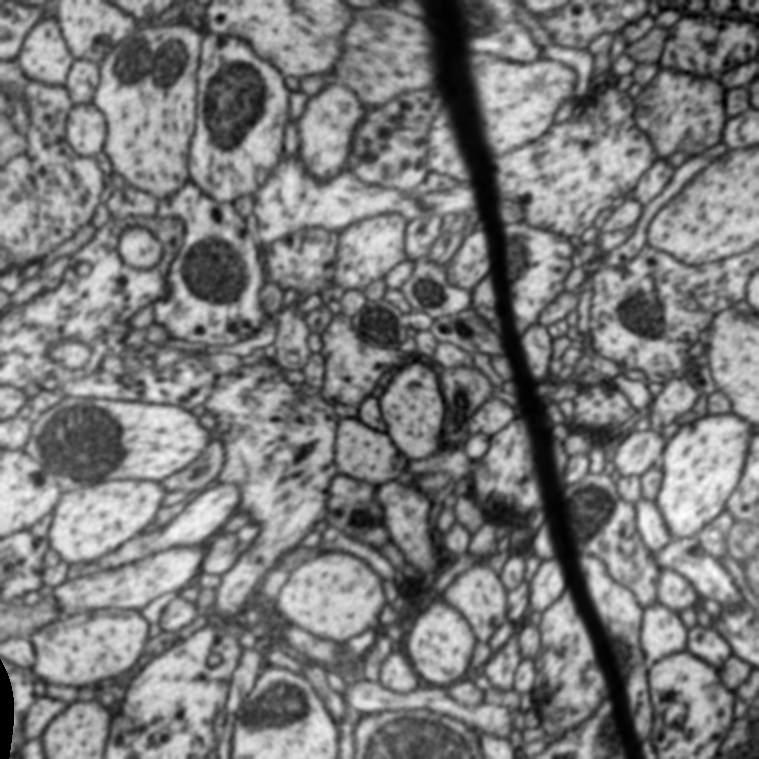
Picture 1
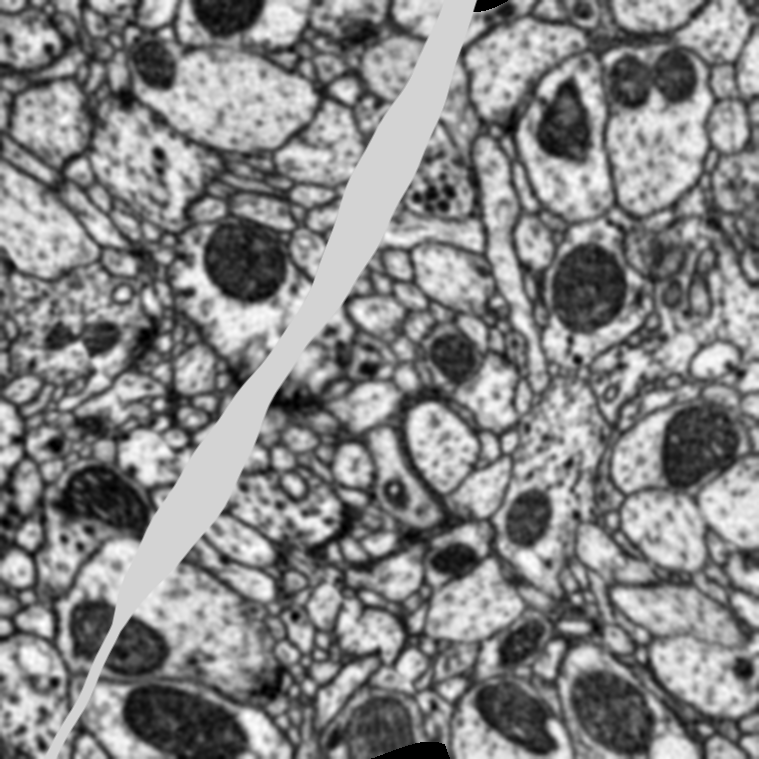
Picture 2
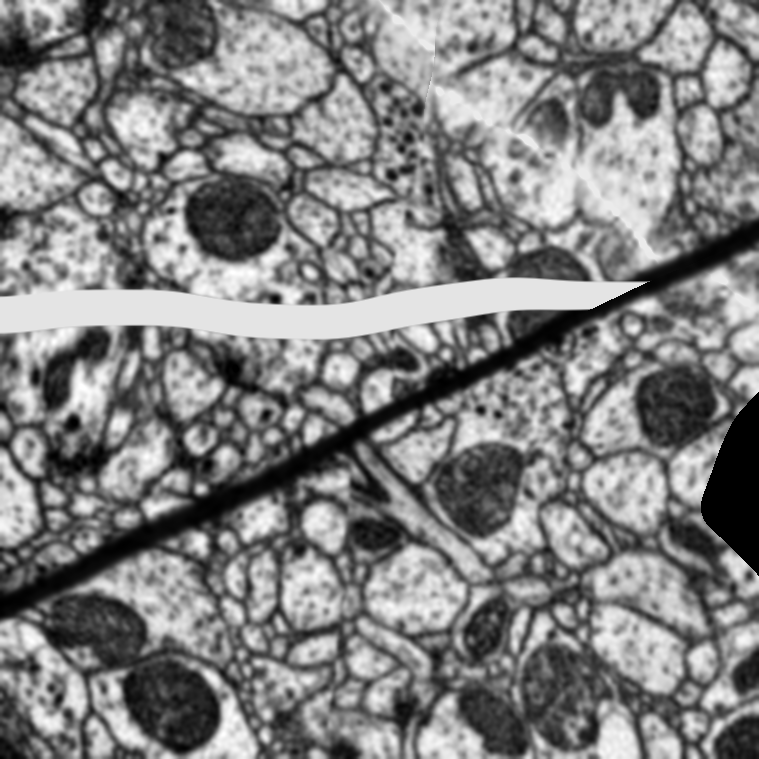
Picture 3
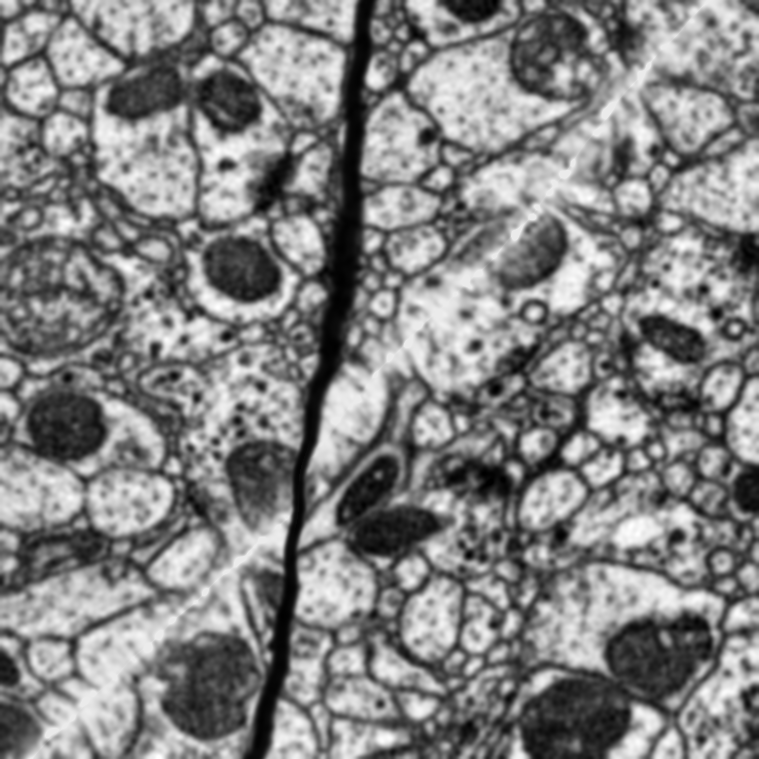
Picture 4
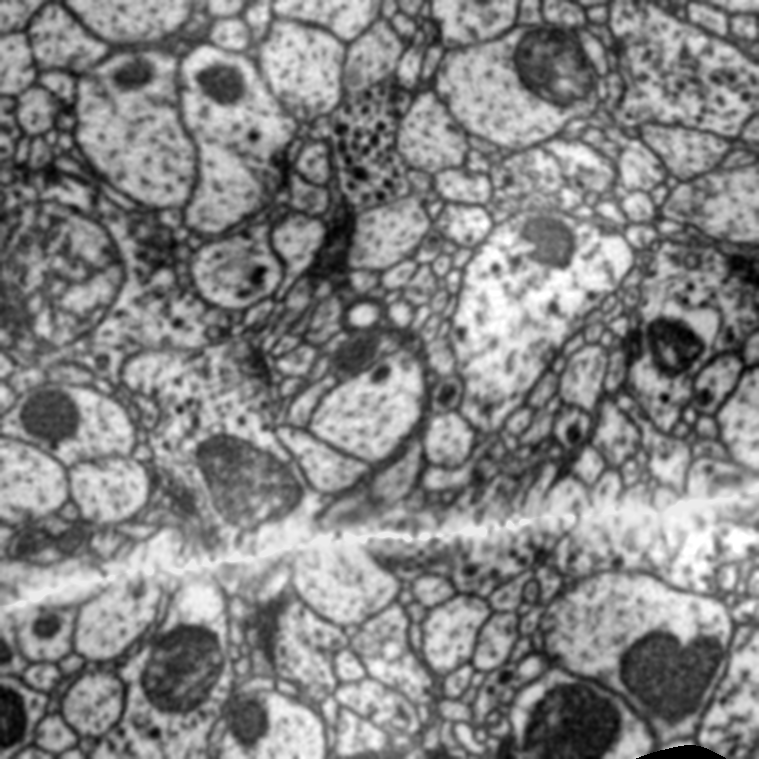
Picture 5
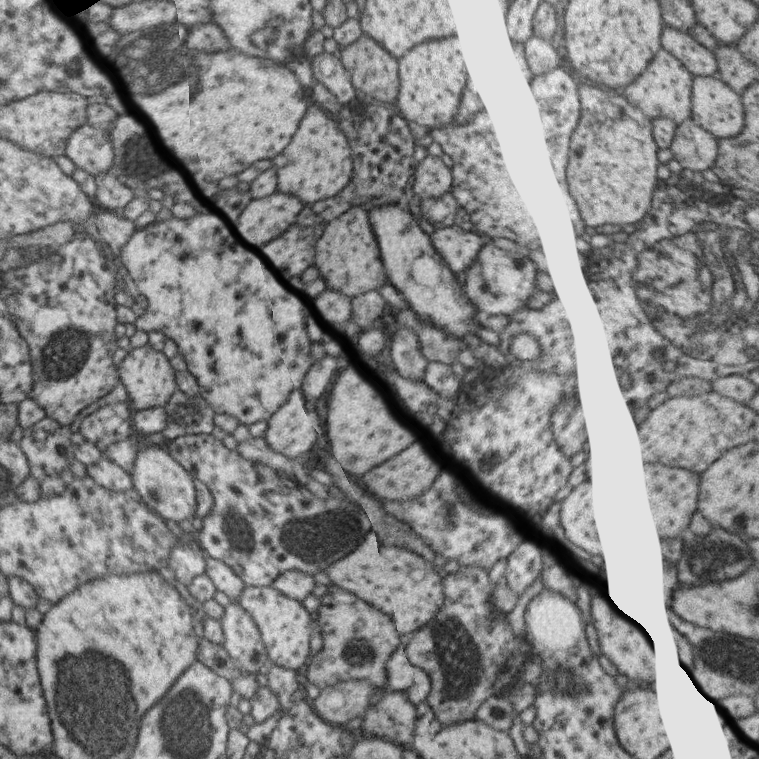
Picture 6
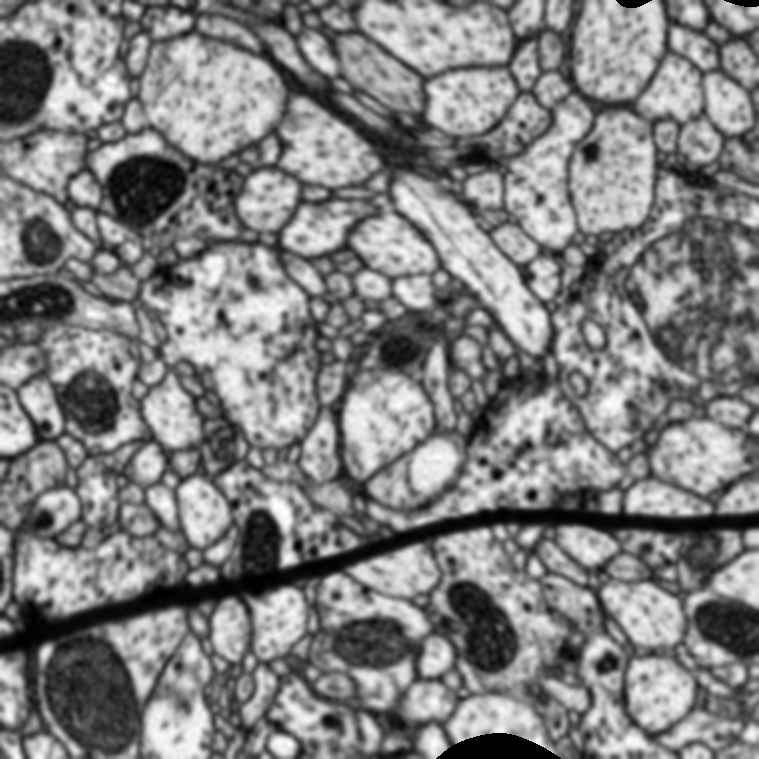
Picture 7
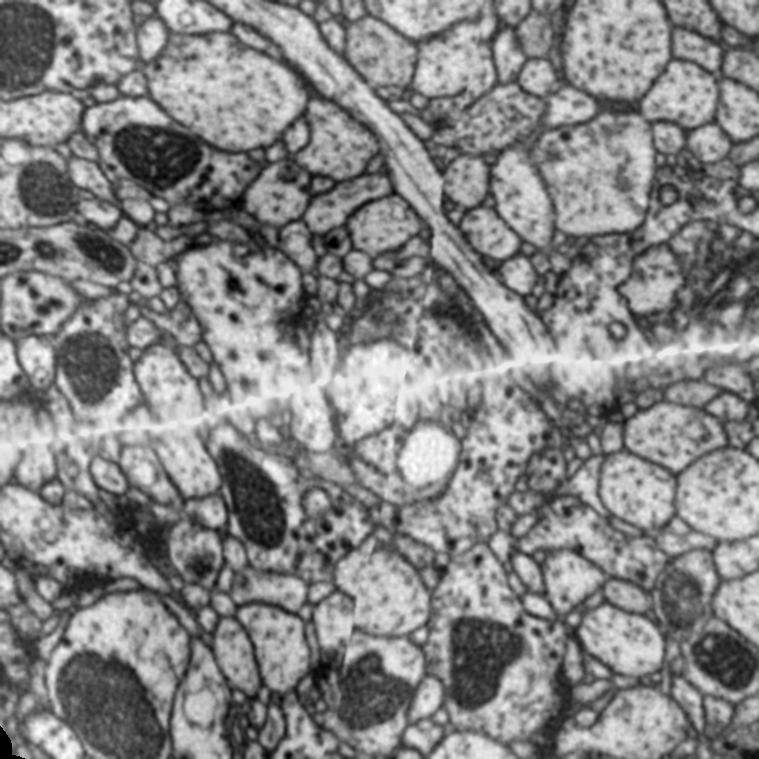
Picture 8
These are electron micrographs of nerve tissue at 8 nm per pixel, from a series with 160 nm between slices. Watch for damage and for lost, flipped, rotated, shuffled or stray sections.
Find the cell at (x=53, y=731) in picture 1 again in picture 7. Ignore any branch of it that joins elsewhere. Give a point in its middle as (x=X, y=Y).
(x=655, y=692)

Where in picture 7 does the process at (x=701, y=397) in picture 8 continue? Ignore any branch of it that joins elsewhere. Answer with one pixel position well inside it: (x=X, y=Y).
(x=733, y=413)

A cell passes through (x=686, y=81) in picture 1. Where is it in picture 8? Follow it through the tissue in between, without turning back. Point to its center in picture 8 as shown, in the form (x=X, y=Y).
(x=47, y=119)

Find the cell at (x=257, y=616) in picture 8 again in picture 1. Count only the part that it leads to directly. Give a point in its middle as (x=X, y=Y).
(x=441, y=645)

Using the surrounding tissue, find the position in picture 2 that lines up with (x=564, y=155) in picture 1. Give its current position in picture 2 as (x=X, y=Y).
(x=163, y=150)

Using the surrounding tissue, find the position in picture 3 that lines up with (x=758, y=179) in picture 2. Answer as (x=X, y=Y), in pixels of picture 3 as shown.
(x=739, y=195)

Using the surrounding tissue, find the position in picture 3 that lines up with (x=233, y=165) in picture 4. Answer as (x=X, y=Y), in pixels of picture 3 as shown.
(x=534, y=180)

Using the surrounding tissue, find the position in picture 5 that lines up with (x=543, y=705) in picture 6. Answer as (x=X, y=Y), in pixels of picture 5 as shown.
(x=205, y=684)

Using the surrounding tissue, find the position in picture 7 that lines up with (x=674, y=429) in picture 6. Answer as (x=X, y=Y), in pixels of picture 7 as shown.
(x=678, y=452)

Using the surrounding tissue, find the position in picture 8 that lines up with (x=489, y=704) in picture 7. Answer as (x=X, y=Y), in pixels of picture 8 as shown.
(x=462, y=742)

